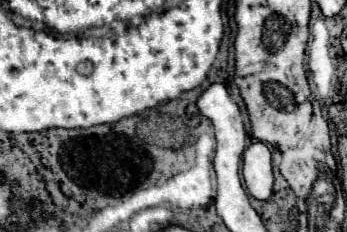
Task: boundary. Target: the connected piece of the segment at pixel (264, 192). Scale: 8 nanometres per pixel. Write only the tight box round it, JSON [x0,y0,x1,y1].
[242,143,272,200]

